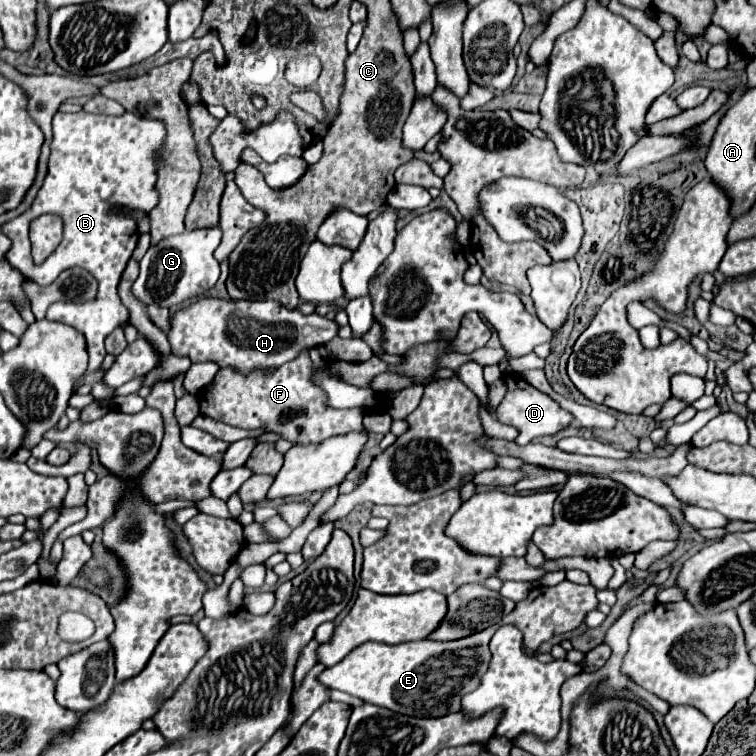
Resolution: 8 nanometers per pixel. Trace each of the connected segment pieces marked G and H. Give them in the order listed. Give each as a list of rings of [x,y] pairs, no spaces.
[[[207,228],[191,232],[185,230],[179,236],[171,236],[167,240],[161,240],[157,246],[151,246],[143,256],[143,260],[139,262],[141,272],[131,288],[133,296],[141,300],[145,306],[159,304],[171,308],[189,298],[205,294],[219,280],[219,262],[213,256],[219,242],[221,242],[221,230]]]
[[[203,298],[171,318],[169,344],[177,356],[189,356],[191,362],[215,360],[221,368],[233,366],[239,372],[255,368],[277,368],[297,356],[303,348],[329,342],[339,332],[339,324],[319,314],[301,314],[287,310],[275,300],[219,300]]]

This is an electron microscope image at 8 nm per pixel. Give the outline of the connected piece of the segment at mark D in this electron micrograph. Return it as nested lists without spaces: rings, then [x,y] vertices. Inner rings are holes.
[[[505,374],[505,386],[507,386],[507,392],[501,400],[501,404],[497,406],[495,410],[495,416],[501,424],[509,424],[509,426],[515,426],[519,430],[519,436],[517,436],[517,442],[521,446],[533,442],[535,438],[539,436],[551,436],[551,434],[557,434],[561,432],[563,428],[567,428],[571,422],[573,422],[573,414],[563,410],[551,396],[547,396],[545,392],[537,390],[535,386],[527,384],[519,374]]]

